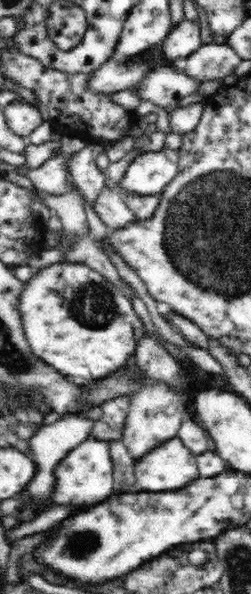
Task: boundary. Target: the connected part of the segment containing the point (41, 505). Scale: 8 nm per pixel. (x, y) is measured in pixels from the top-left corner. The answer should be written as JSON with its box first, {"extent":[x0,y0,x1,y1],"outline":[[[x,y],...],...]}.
{"extent":[32,437,114,512],"outline":[[[88,437],[84,442],[68,451],[68,454],[60,460],[56,470],[52,470],[53,488],[48,498],[32,500],[32,508],[36,512],[44,512],[52,505],[68,505],[70,507],[88,507],[96,505],[113,494],[114,477],[112,472],[112,457],[110,457],[110,445],[108,441]]]}

